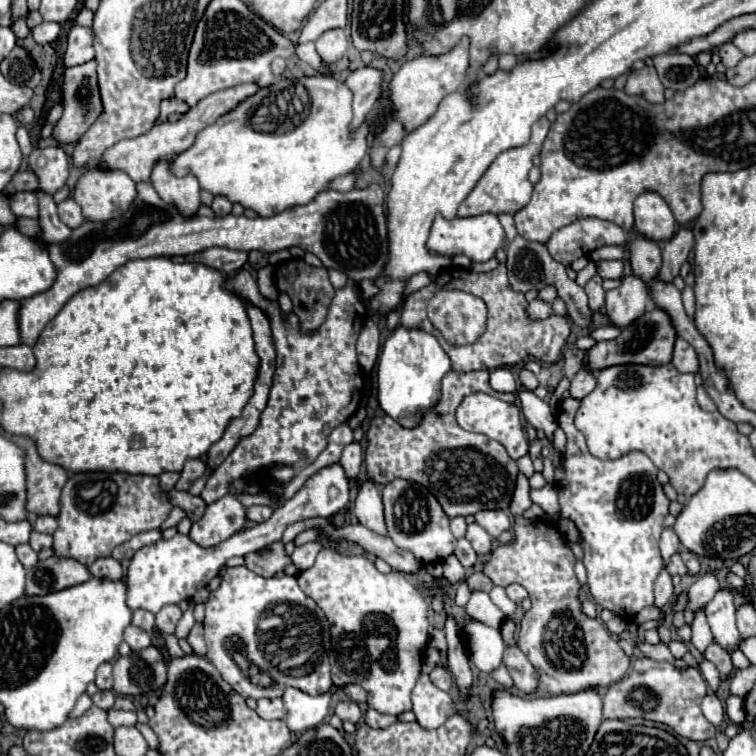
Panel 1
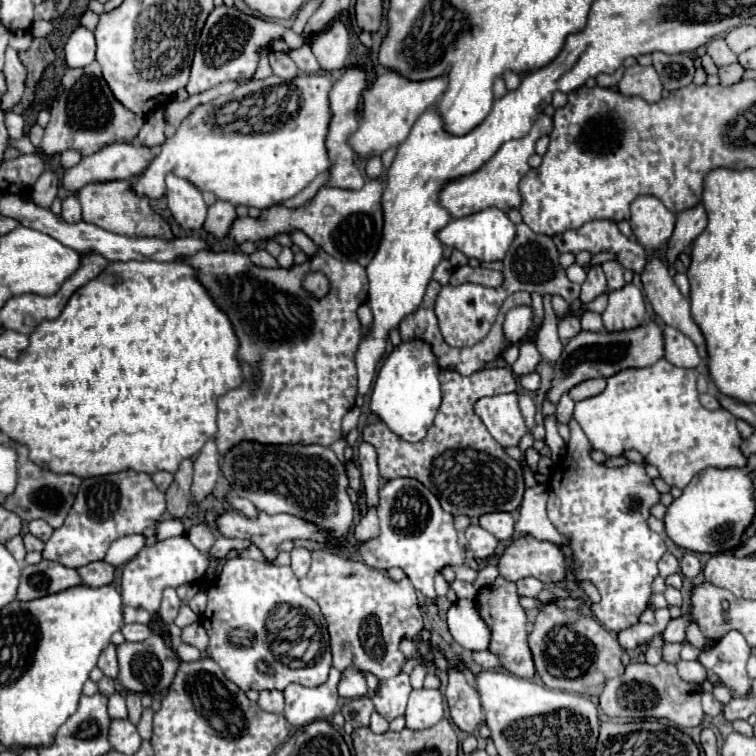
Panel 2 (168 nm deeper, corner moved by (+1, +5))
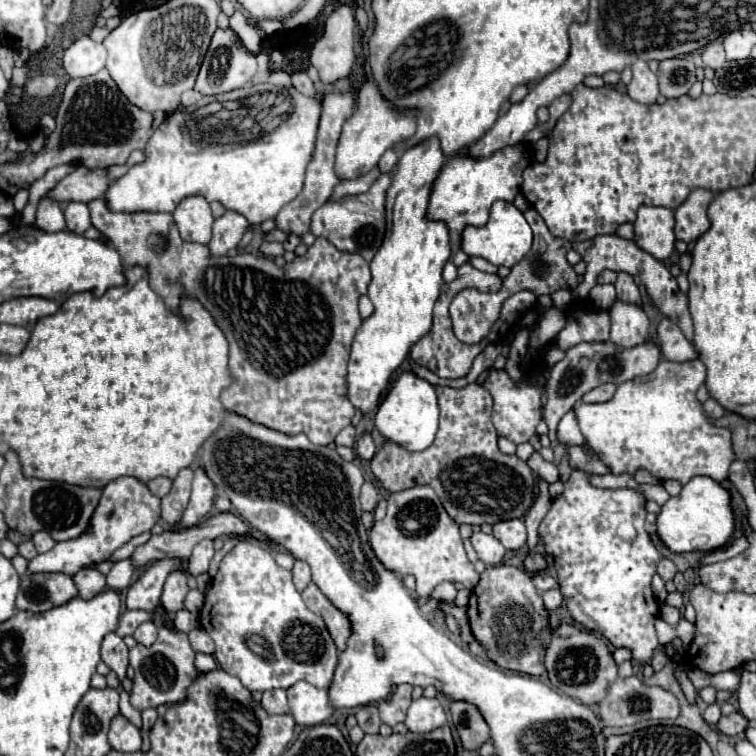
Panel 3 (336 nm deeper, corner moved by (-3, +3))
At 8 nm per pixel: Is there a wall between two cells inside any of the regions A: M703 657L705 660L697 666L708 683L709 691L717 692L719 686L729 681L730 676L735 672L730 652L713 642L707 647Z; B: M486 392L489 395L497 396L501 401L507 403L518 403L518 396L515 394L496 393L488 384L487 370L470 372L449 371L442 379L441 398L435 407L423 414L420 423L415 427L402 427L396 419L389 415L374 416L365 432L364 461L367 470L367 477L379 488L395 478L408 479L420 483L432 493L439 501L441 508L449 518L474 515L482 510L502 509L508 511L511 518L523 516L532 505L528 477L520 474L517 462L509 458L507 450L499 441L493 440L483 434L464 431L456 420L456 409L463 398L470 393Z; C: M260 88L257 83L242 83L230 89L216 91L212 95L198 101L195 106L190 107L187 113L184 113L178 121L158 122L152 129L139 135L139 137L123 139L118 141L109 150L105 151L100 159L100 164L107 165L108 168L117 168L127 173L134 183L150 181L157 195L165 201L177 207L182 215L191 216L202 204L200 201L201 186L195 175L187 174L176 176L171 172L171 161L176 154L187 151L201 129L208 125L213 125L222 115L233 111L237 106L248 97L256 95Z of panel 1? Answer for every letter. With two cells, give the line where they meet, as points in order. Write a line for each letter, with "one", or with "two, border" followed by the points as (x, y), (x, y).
A: two, border (705, 660), (713, 666), (717, 671), (717, 675), (724, 681)
B: two, border (519, 473), (515, 479), (507, 510)
C: two, border (170, 161), (160, 158), (152, 166), (149, 176), (150, 180)

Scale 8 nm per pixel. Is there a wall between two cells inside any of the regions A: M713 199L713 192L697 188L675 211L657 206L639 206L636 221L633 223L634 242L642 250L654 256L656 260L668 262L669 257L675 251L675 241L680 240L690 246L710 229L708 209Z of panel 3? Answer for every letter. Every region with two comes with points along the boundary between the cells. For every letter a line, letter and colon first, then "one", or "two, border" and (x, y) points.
A: two, border (674, 211), (673, 232), (677, 239)

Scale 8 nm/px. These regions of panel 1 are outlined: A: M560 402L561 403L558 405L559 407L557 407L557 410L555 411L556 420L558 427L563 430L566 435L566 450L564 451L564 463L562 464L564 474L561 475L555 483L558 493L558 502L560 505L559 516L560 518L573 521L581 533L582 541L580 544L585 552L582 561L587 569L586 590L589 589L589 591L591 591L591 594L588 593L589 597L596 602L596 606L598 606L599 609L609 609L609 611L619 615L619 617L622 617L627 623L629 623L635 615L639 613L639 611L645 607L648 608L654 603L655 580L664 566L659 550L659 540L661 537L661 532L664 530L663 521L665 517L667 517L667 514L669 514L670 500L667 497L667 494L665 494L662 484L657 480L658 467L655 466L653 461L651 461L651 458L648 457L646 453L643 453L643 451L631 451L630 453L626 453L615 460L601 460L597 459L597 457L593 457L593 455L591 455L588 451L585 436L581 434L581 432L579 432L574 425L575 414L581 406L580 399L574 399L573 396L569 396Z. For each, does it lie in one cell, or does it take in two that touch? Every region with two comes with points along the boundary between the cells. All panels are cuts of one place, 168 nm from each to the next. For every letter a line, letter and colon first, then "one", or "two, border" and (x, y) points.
A: one

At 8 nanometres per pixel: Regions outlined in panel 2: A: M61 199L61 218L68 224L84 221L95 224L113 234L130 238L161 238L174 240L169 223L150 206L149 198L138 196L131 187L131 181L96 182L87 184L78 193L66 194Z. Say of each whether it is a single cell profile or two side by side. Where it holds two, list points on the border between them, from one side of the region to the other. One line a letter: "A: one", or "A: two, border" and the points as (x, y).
A: two, border (74, 194), (80, 204), (83, 220)

